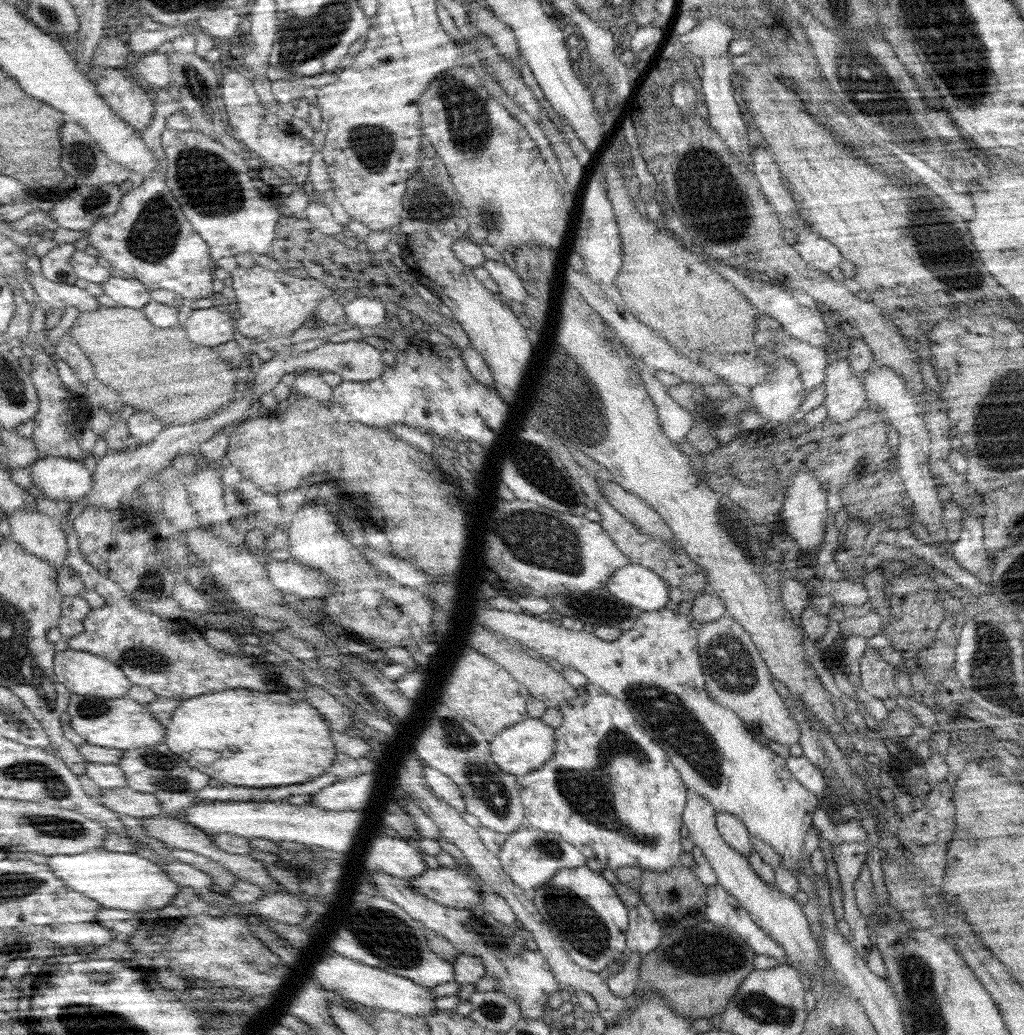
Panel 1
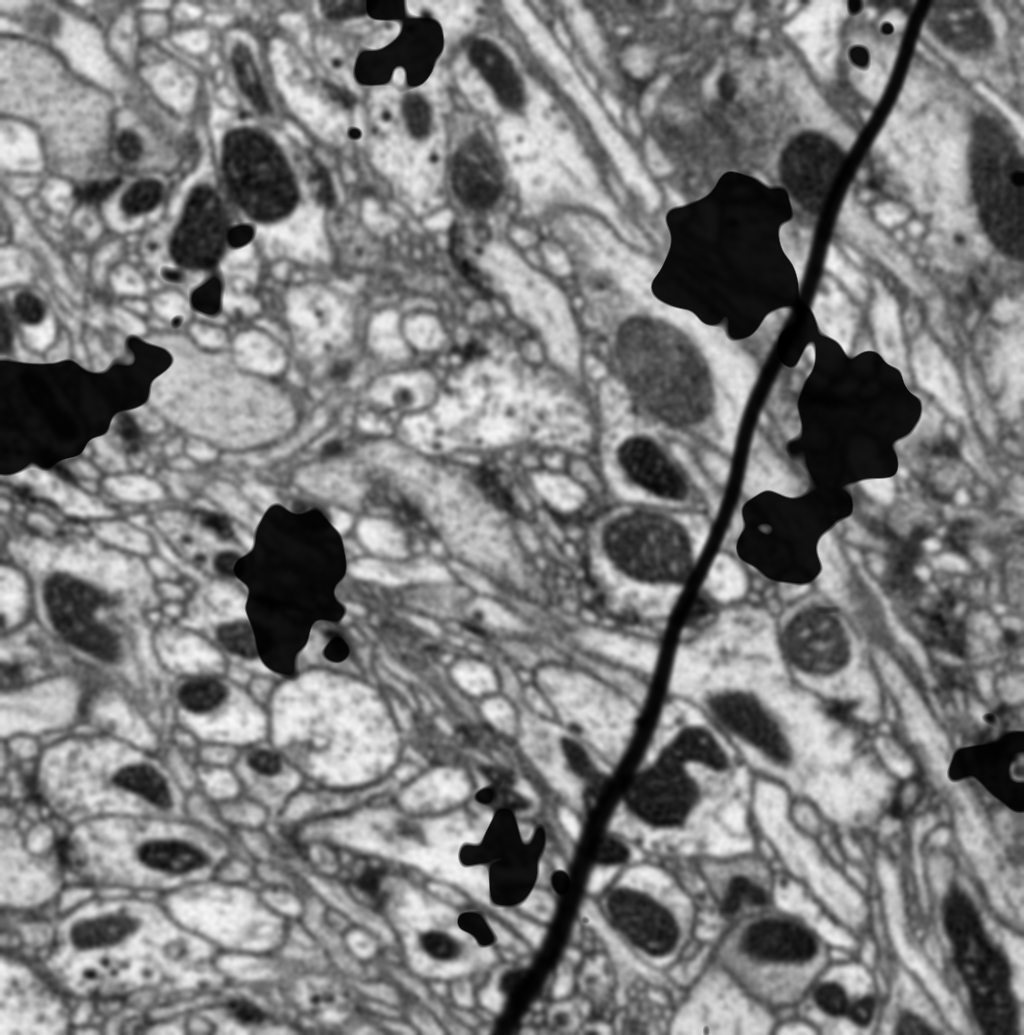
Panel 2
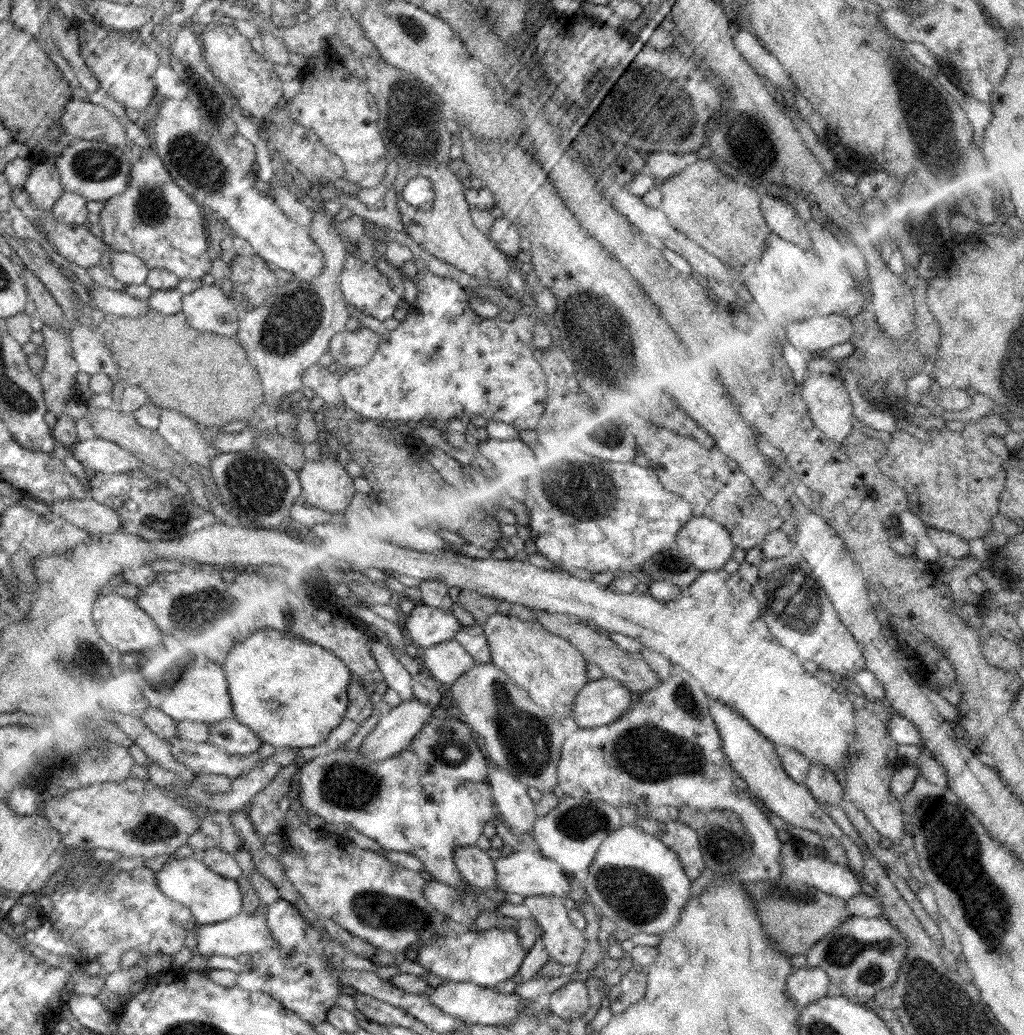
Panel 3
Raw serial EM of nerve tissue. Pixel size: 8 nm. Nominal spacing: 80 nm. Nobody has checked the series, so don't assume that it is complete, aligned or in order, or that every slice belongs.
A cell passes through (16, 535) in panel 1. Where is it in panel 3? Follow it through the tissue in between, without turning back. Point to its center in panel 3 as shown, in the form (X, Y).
(85, 513)

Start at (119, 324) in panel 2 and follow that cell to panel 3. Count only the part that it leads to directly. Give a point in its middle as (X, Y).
(110, 303)

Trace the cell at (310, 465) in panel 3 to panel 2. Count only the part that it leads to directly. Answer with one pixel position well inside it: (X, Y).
(381, 537)

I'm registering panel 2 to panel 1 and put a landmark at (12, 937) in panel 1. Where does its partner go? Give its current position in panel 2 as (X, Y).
(107, 988)

